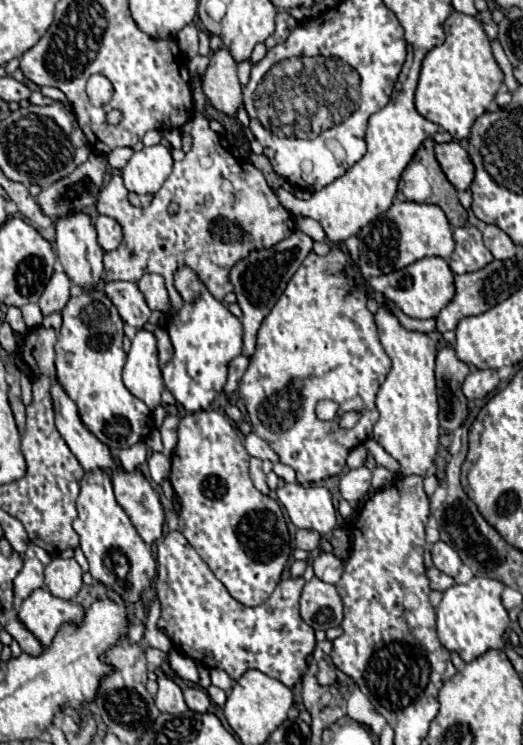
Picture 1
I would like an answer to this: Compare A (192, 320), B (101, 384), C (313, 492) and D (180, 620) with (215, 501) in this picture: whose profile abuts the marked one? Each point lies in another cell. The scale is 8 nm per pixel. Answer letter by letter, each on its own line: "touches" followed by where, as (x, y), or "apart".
A: touches (198, 411)
B: apart
C: touches (283, 510)
D: touches (221, 581)

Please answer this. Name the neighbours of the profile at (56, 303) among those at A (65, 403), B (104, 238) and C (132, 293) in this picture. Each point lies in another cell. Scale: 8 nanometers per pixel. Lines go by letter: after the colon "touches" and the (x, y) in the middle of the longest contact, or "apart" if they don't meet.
A: apart
B: apart
C: apart

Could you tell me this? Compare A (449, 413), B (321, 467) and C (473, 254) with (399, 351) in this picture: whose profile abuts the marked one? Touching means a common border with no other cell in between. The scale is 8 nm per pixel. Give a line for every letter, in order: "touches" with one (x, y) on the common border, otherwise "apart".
A: touches (436, 391)
B: touches (387, 372)
C: apart

